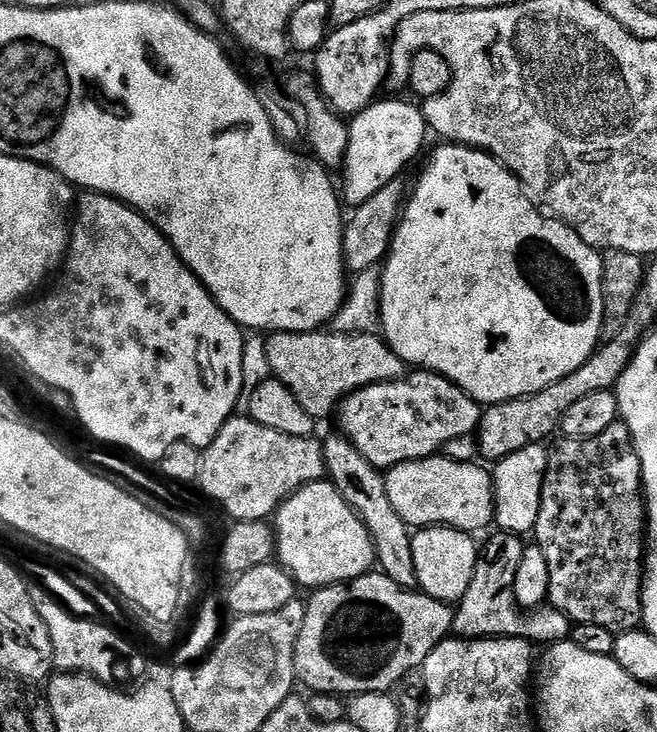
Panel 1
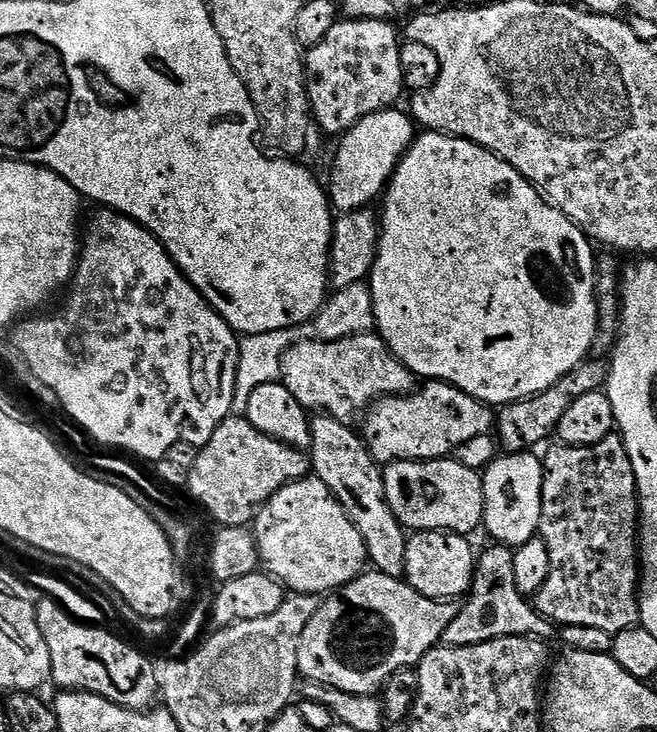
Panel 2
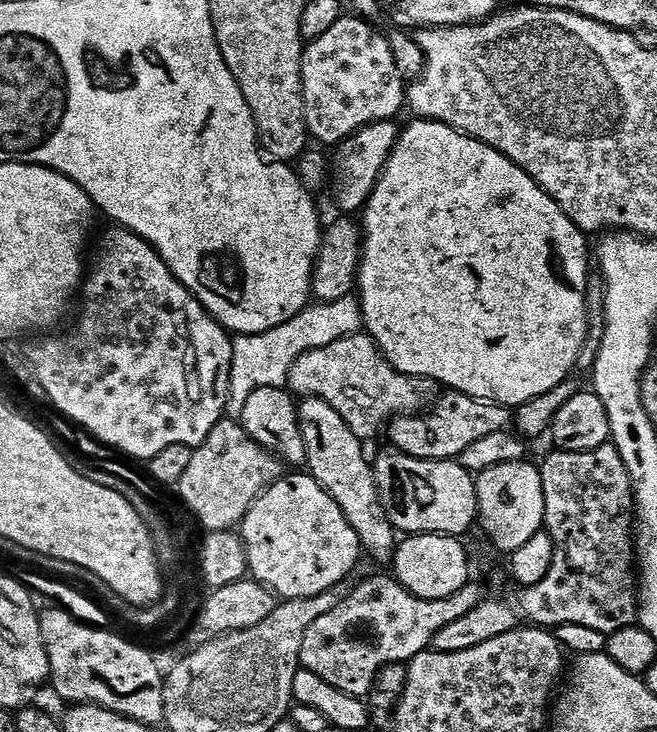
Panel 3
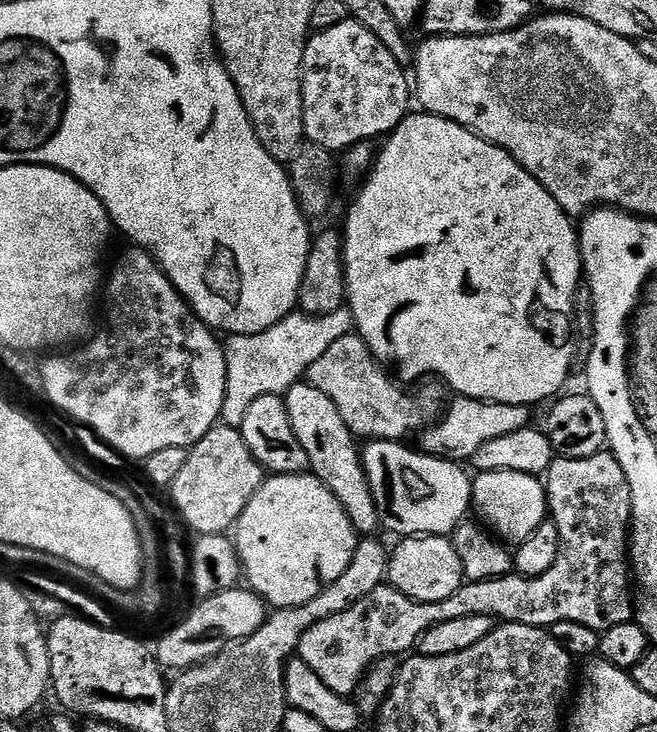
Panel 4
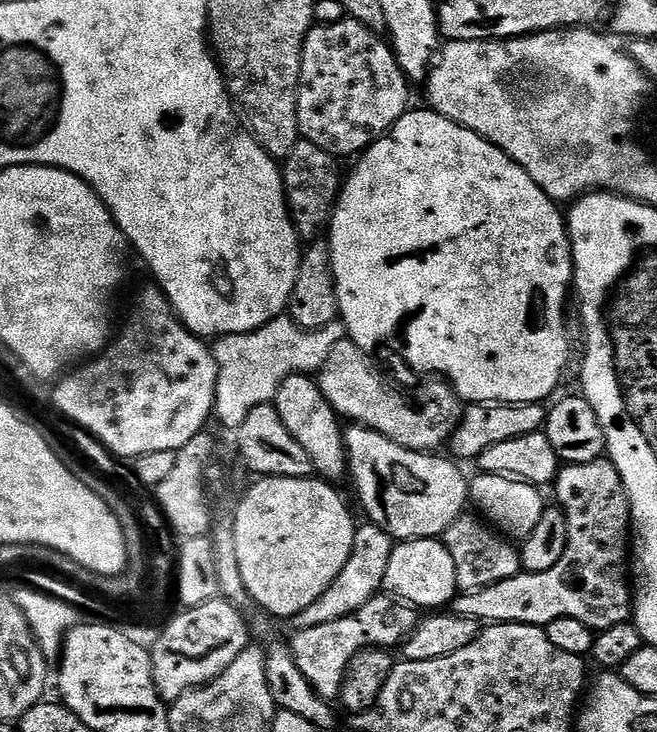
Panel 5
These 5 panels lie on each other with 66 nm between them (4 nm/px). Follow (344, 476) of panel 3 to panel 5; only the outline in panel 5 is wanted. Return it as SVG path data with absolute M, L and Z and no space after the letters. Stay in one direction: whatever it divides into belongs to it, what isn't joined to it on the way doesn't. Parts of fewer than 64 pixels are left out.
M291 375L277 387L274 399L278 414L290 430L294 442L306 450L315 475L329 482L336 482L340 475L346 472L346 453L341 417L330 406L330 402L322 394L319 383L311 375Z

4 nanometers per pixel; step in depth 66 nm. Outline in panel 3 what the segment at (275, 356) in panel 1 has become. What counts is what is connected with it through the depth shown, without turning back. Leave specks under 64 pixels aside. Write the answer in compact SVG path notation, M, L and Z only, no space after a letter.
M367 334L344 337L331 342L330 346L302 354L289 370L287 387L297 397L313 396L322 402L330 402L330 406L342 414L342 422L365 442L371 442L379 432L381 435L397 416L423 413L438 396L435 380L402 374Z

